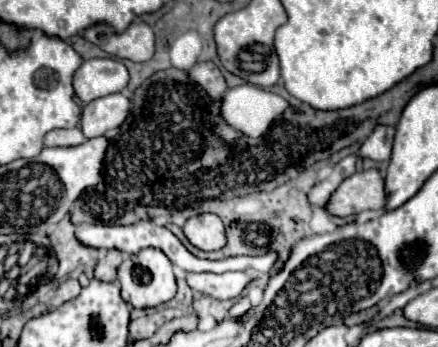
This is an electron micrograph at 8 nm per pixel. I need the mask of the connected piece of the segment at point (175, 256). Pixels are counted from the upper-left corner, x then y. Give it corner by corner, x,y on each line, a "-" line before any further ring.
140,220
138,224
130,224
130,226
102,226
102,224
80,224
76,228
76,240
84,246
90,248
116,248
124,254
136,254
142,248
160,248
172,264
176,264
180,270
184,272
214,272
214,274
222,274
228,270
244,270
244,268
254,268
256,272
270,272
272,266
278,260
278,252
266,252
262,256
232,256
226,260
204,260
204,258
196,258
192,252
186,250
186,246
164,226
158,226
150,220

